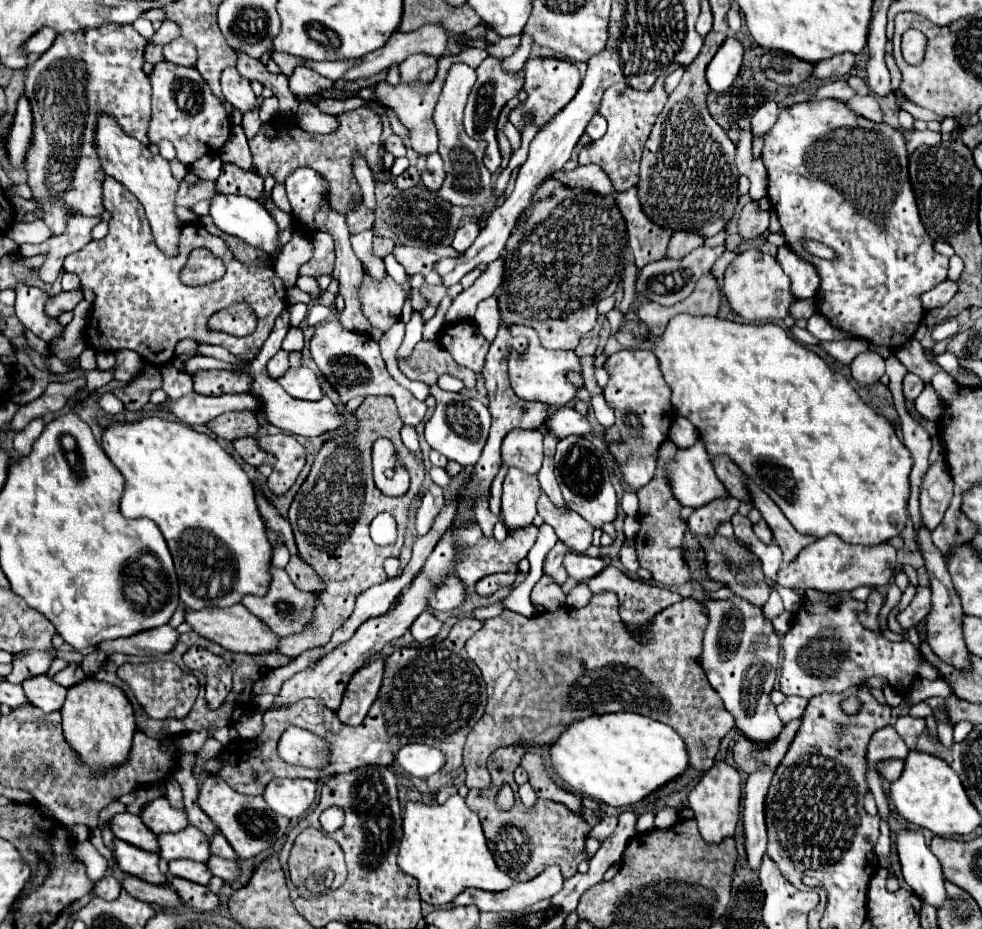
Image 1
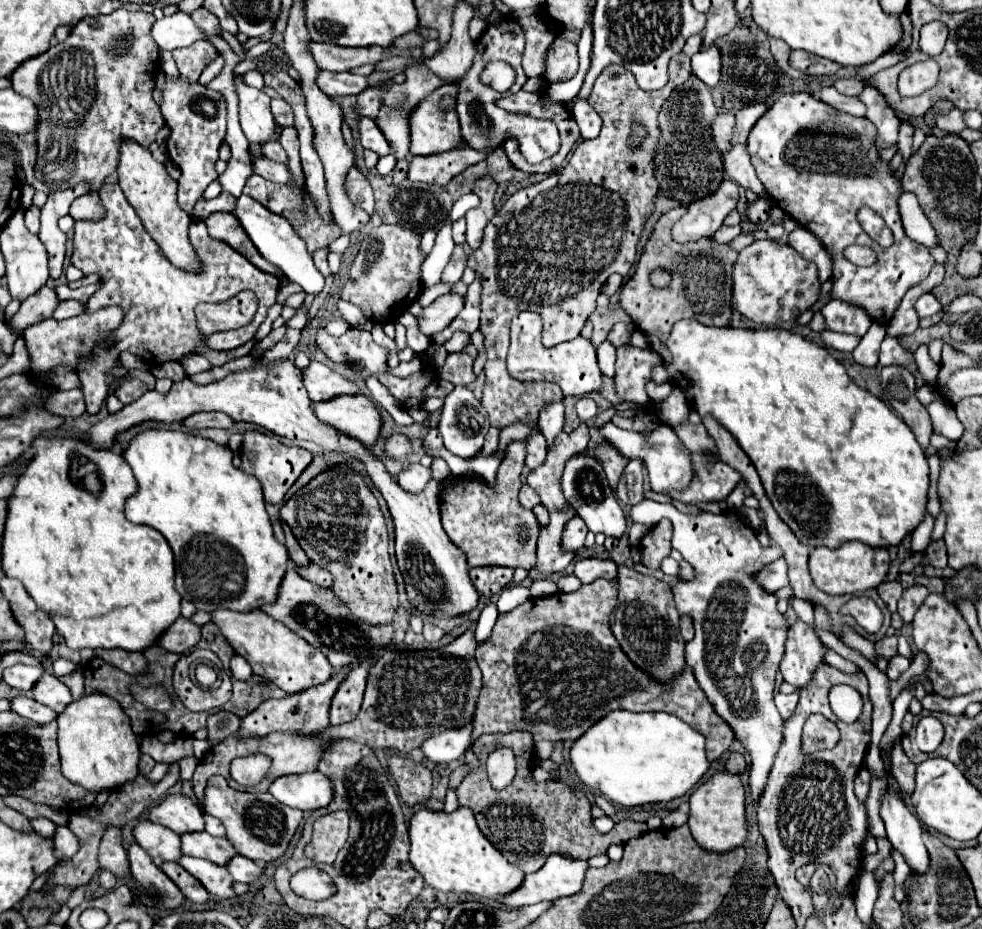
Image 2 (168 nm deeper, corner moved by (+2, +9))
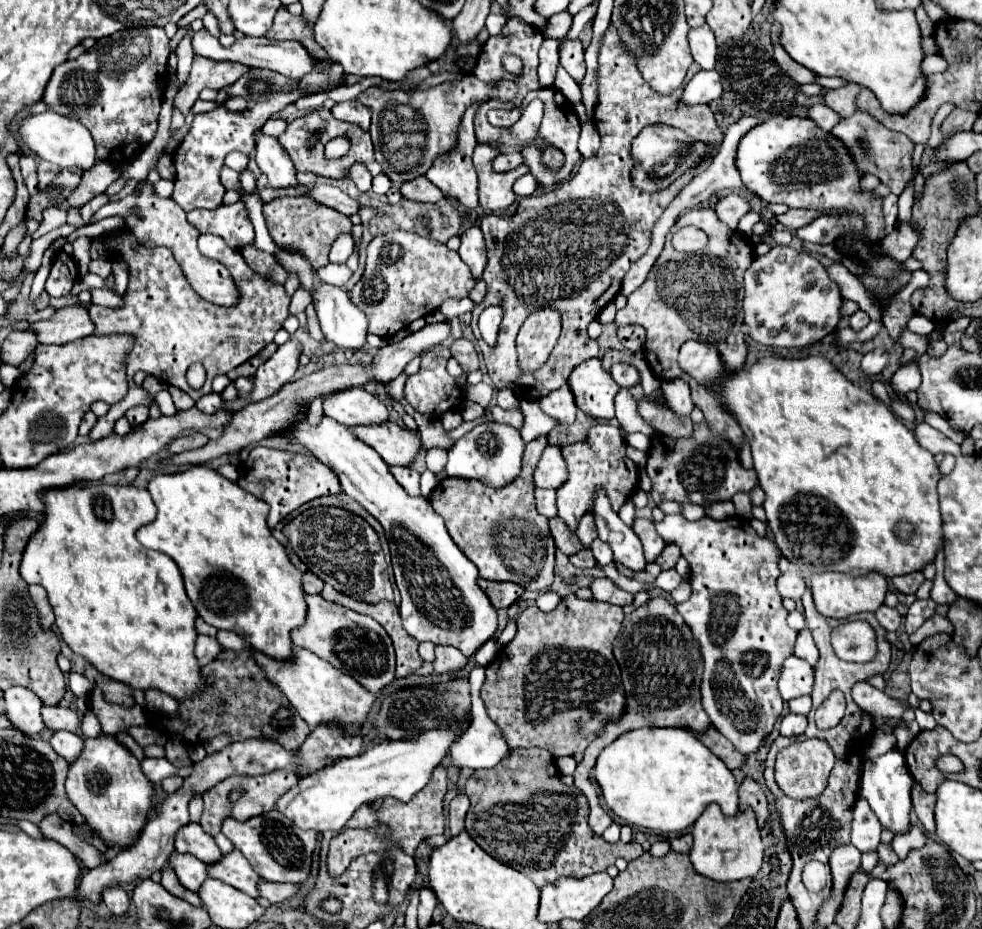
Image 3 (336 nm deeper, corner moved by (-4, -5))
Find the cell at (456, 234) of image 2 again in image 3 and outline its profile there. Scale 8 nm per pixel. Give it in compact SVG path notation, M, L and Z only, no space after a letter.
M470 226L464 230L460 240L462 240L462 246L458 250L460 258L468 264L474 280L480 280L486 266L486 244L482 230L478 226Z

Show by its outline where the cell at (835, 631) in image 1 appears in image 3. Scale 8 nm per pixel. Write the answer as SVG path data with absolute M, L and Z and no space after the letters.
M788 656L782 662L778 690L786 702L792 698L810 694L812 684L814 684L814 668L806 660L800 660L796 656Z

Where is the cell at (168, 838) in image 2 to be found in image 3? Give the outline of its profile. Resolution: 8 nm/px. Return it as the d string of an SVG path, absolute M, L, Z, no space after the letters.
M174 852L170 856L170 864L174 866L176 870L176 876L180 880L180 884L192 892L198 892L200 886L204 884L204 880L208 878L208 872L206 872L206 864L200 862L198 858L194 858L192 854L178 854Z

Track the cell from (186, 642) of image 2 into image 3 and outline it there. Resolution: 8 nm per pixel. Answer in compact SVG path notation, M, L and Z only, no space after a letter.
M204 634L198 636L198 640L196 640L196 660L200 662L200 666L206 666L212 660L216 660L220 652L222 652L222 646L218 644L216 638L210 638L210 636L204 636Z

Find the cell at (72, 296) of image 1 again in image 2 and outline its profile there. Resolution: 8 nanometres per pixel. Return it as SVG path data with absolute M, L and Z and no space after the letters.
M44 286L44 288L40 288L40 292L28 296L22 302L20 310L12 316L10 324L18 330L24 330L30 324L38 324L46 318L52 318L58 304L60 304L60 298L56 296L56 292L48 286Z

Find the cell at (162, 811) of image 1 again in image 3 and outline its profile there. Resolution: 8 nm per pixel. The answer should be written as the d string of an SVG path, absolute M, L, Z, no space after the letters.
M186 824L184 830L176 834L176 852L192 854L204 864L216 864L222 860L222 852L214 838L208 836L200 824Z

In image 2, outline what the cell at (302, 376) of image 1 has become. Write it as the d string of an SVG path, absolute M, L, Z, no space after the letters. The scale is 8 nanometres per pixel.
M312 360L306 370L302 370L302 382L310 400L314 402L328 400L338 394L360 394L358 386L352 380L316 360Z

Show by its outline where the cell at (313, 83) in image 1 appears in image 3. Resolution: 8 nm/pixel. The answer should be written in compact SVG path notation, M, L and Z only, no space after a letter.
M348 100L348 102L336 104L336 106L332 108L332 116L334 116L336 120L356 124L356 126L362 128L362 130L368 130L368 128L370 128L370 108L362 106L362 104L356 102L356 100Z

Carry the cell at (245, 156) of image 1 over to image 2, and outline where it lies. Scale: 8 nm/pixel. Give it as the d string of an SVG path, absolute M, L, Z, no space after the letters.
M266 156L264 158L252 158L252 168L254 168L256 174L260 174L262 178L266 178L270 182L286 184L290 180L286 166L284 164L278 164L278 162L272 162Z

